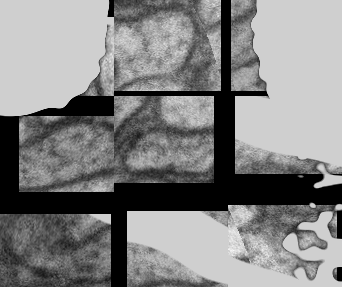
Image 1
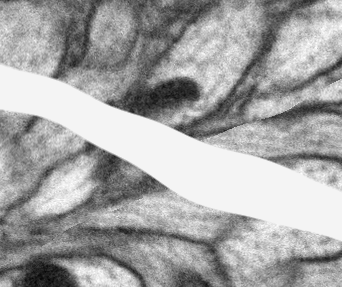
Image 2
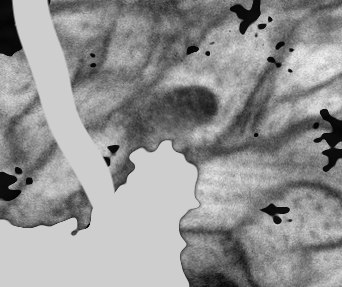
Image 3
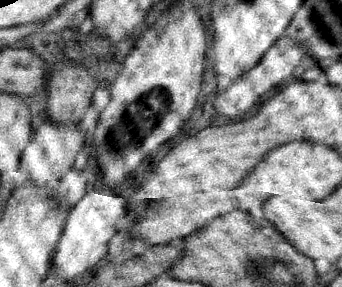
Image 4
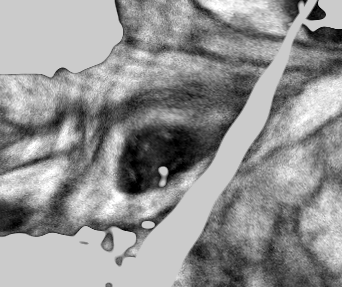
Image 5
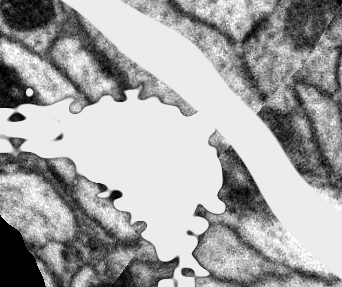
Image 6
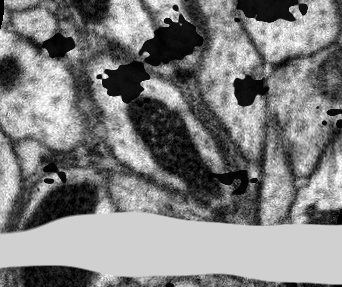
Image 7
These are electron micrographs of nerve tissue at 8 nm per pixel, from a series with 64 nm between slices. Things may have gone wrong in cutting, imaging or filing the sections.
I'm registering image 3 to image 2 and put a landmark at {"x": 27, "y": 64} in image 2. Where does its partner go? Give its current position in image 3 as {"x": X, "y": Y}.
{"x": 8, "y": 90}

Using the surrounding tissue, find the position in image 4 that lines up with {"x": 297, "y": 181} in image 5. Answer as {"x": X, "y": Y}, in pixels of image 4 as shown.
{"x": 36, "y": 168}

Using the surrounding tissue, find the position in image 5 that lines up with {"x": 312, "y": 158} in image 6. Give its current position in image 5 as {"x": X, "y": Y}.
{"x": 289, "y": 76}

